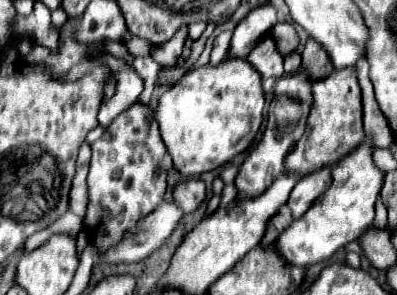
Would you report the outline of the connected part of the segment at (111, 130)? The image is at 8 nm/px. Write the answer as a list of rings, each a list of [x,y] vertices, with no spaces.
[[[131,105],[127,111],[123,111],[121,115],[115,117],[115,121],[107,127],[105,135],[107,137],[101,137],[99,141],[95,141],[91,145],[91,169],[87,175],[89,201],[87,201],[87,215],[85,215],[85,231],[87,231],[87,237],[93,245],[93,249],[99,255],[107,253],[115,245],[119,245],[125,235],[137,233],[139,219],[143,219],[151,211],[155,211],[167,191],[167,175],[163,175],[163,167],[161,167],[161,161],[163,161],[167,149],[161,139],[159,125],[153,117],[153,111],[149,111],[149,107]]]

